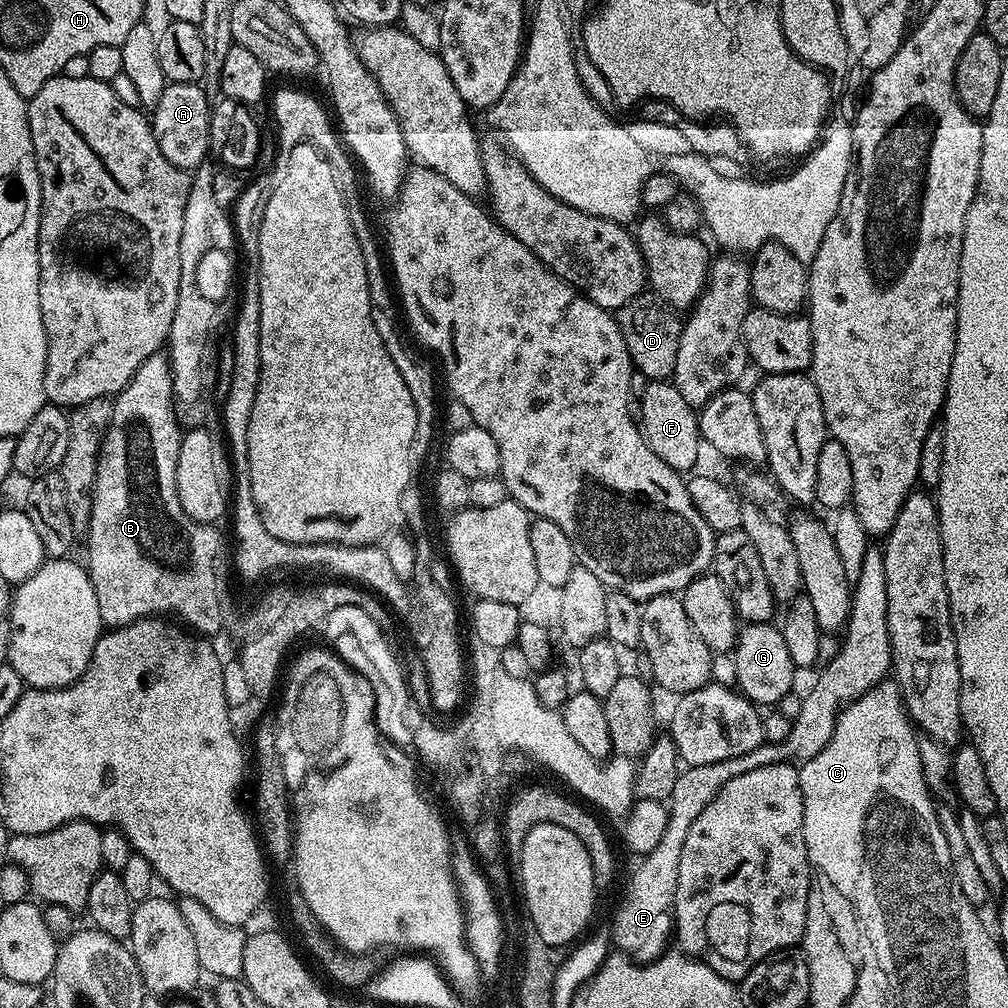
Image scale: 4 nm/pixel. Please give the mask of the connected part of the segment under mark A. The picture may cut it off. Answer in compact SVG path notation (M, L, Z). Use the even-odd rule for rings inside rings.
M169 83L162 98L152 109L151 124L159 149L171 165L187 172L195 171L207 159L208 113L210 99L199 83Z

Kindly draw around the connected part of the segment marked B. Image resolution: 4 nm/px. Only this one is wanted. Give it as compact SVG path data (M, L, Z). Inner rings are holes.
M167 355L146 358L134 378L112 400L112 421L100 447L96 486L92 489L86 571L98 598L101 625L114 629L136 620L175 618L185 620L180 622L193 633L212 638L224 624L224 583L228 580L230 560L224 557L224 536L219 527L192 520L182 510L182 502L178 502L176 467L182 427L176 421L176 412L178 405Z

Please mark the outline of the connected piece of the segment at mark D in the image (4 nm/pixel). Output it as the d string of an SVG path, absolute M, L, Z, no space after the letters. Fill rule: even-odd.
M641 294L615 309L616 324L622 330L626 350L632 359L632 367L644 375L645 381L668 380L678 358L678 338L682 320L663 300L652 294Z

